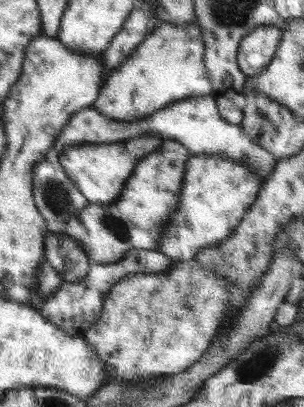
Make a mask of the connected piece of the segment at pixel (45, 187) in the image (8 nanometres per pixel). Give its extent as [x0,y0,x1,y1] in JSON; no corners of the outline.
[32,159,89,232]

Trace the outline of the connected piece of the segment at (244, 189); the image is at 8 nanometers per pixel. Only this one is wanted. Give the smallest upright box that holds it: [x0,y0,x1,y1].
[156,154,263,261]

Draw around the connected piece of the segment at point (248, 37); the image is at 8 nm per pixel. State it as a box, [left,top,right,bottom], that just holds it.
[237,25,282,77]

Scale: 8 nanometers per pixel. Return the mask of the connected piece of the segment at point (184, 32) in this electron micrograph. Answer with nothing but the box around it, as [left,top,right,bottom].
[92,18,213,122]

